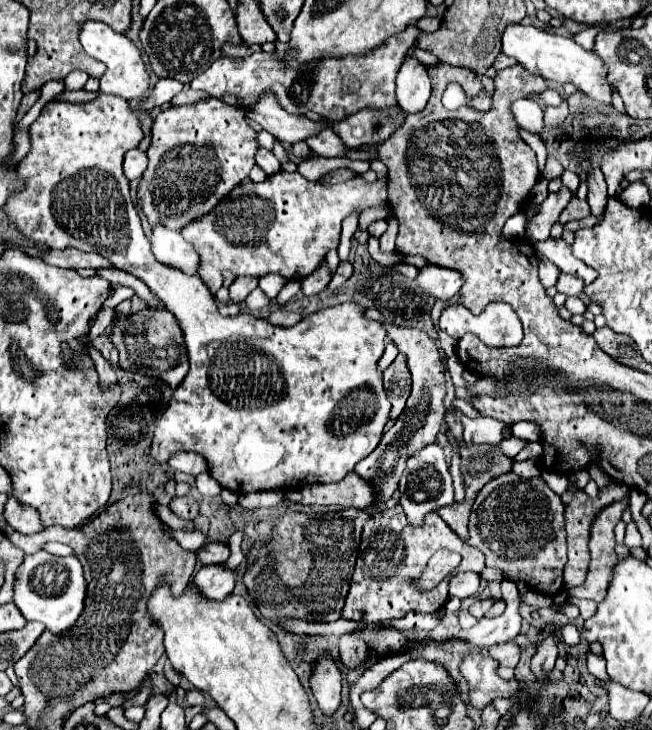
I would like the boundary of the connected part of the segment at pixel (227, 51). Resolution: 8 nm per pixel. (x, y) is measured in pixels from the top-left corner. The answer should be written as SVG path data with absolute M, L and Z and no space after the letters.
M226 43L222 48L223 57L247 57L253 52L248 46L235 46L231 43Z

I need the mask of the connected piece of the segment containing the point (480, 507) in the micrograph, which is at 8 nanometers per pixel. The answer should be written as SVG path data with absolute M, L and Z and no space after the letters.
M505 473L489 481L477 495L469 519L469 545L481 547L485 565L501 569L509 581L523 581L529 589L555 597L563 587L563 567L567 565L565 505L541 477L523 479Z

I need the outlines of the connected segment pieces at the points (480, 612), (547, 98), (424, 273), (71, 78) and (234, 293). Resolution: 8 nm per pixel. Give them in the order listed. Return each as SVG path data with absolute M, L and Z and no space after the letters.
M479 599L479 601L475 601L471 607L469 607L469 613L473 615L473 617L477 617L477 619L481 619L487 611L489 611L489 607L491 607L493 603L491 603L491 599Z
M547 89L545 93L541 93L541 95L537 95L537 97L541 97L543 103L553 105L553 107L559 107L559 105L563 103L563 95L561 95L559 91L555 91L555 89Z
M435 265L421 267L415 281L427 295L433 295L437 301L453 299L464 283L462 275L457 271L447 271Z
M73 71L71 75L65 77L65 89L67 91L77 91L77 89L83 89L85 83L87 83L89 75L83 73L83 71Z
M237 277L235 283L229 287L231 301L243 303L245 297L247 297L255 287L257 287L257 277Z

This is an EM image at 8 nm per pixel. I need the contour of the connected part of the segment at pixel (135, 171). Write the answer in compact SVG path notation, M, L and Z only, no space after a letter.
M137 147L131 149L131 151L127 151L123 169L125 169L125 175L127 175L129 181L141 177L143 171L147 169L147 165L149 165L149 157L147 157L145 151L141 151L141 149L137 149Z

